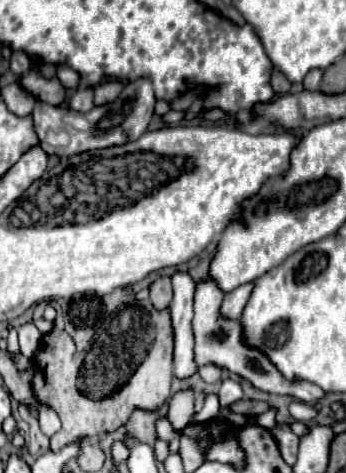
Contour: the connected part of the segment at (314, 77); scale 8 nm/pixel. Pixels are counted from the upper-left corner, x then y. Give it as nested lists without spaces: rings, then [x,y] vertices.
[[[312,70],[306,78],[304,78],[304,88],[314,92],[320,88],[320,82],[322,82],[322,72],[320,70]]]

